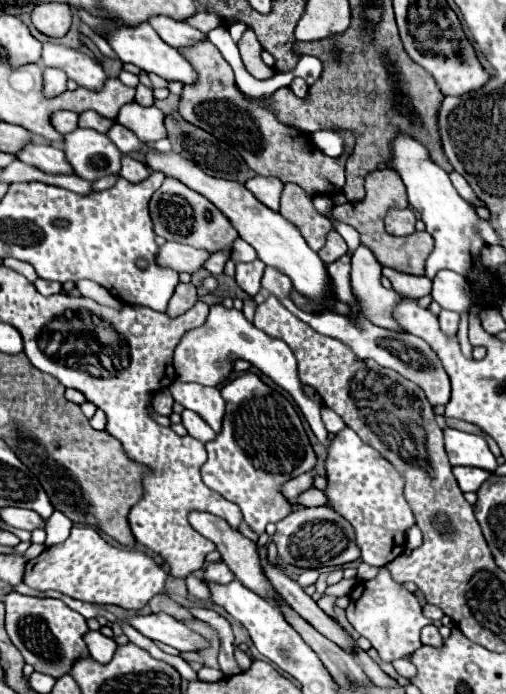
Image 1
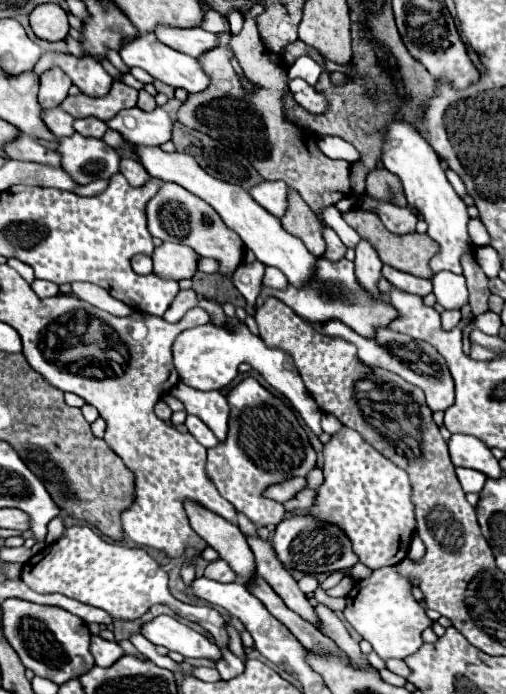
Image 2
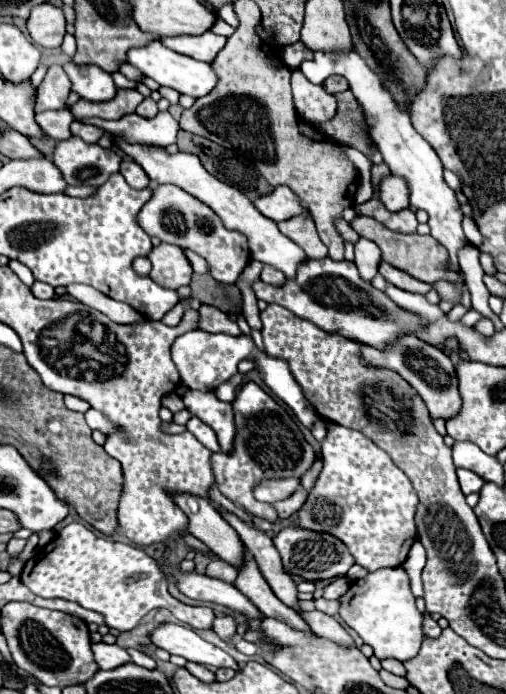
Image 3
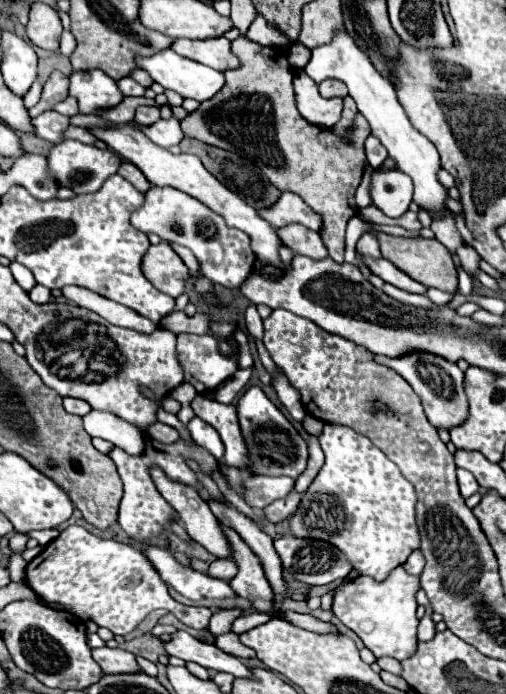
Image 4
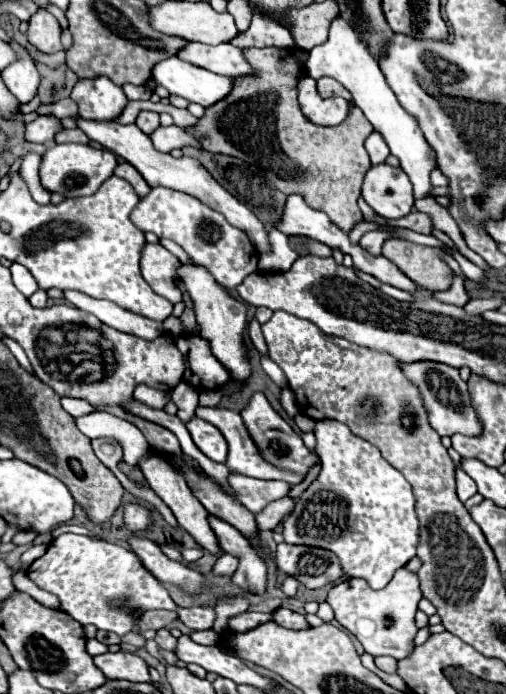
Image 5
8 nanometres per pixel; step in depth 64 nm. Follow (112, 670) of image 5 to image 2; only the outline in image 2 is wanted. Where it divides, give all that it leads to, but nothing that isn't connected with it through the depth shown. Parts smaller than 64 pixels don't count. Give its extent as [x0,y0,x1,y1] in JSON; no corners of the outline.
[90,636,124,668]

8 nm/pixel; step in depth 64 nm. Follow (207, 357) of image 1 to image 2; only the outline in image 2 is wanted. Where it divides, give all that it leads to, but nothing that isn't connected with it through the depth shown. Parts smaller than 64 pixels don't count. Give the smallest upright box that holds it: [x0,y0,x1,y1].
[172,318,322,436]

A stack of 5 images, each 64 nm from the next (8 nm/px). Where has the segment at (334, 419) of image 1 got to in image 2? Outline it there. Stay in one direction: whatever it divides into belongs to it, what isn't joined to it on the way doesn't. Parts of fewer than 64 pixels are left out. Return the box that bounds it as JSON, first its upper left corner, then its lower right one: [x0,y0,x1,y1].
[322,414,342,434]

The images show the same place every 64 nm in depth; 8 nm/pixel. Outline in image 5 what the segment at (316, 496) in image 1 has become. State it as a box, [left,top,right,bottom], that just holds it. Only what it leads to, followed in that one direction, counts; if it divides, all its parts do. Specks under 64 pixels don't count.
[256,496,296,530]

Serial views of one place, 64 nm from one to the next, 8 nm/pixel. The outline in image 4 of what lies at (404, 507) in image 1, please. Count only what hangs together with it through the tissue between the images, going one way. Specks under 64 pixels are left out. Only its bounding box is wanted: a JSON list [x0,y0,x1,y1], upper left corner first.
[290,424,420,580]

